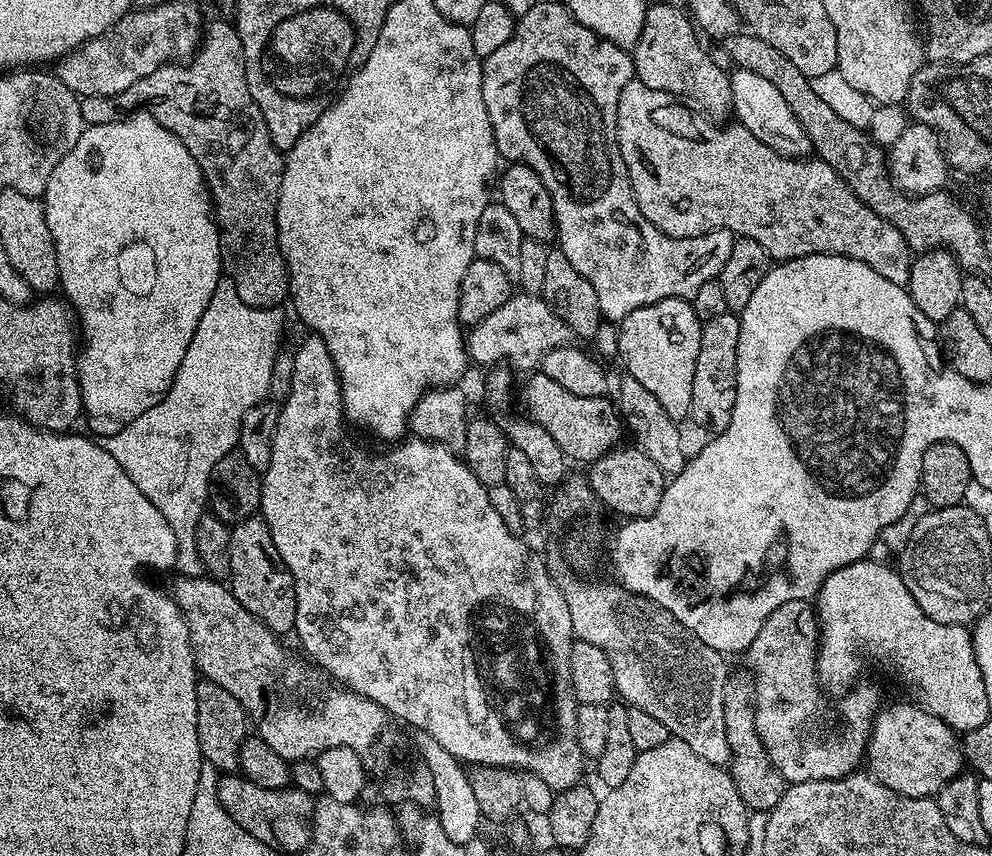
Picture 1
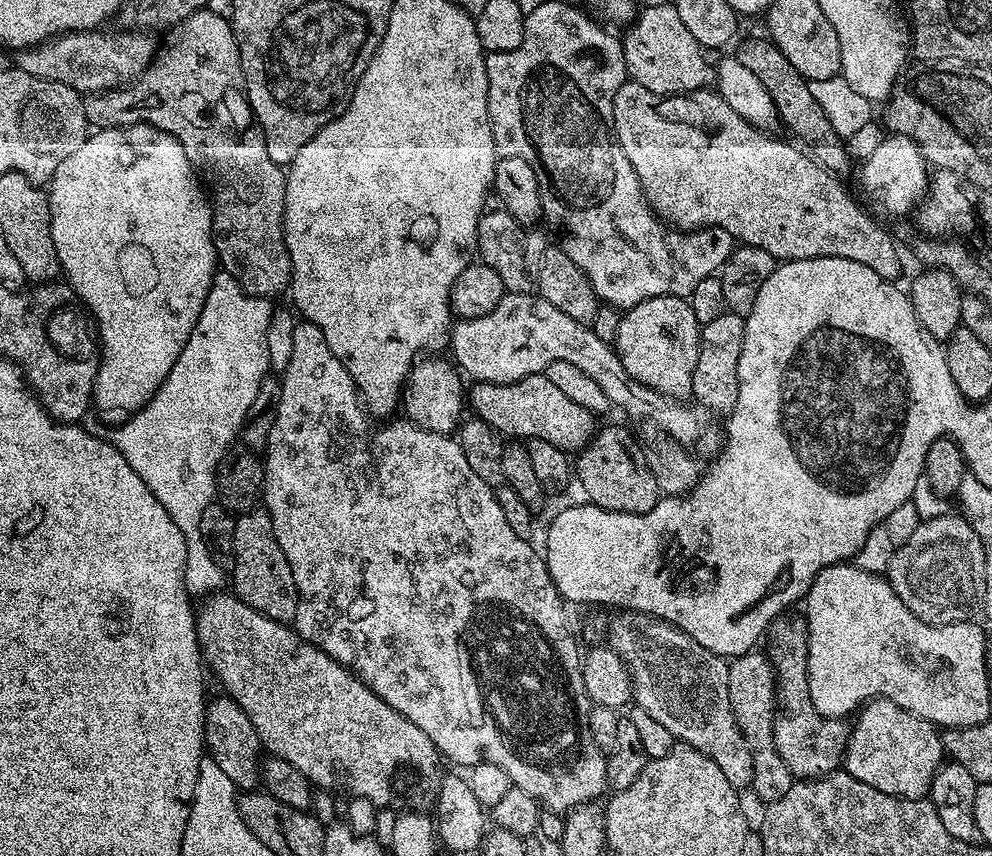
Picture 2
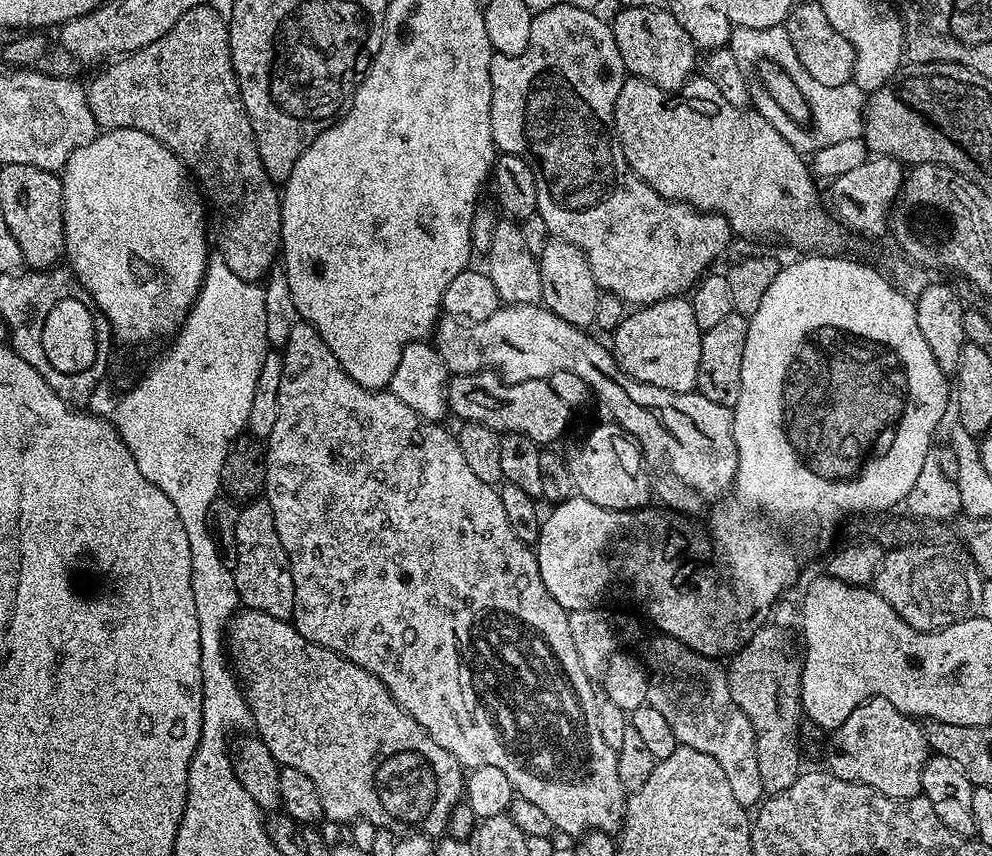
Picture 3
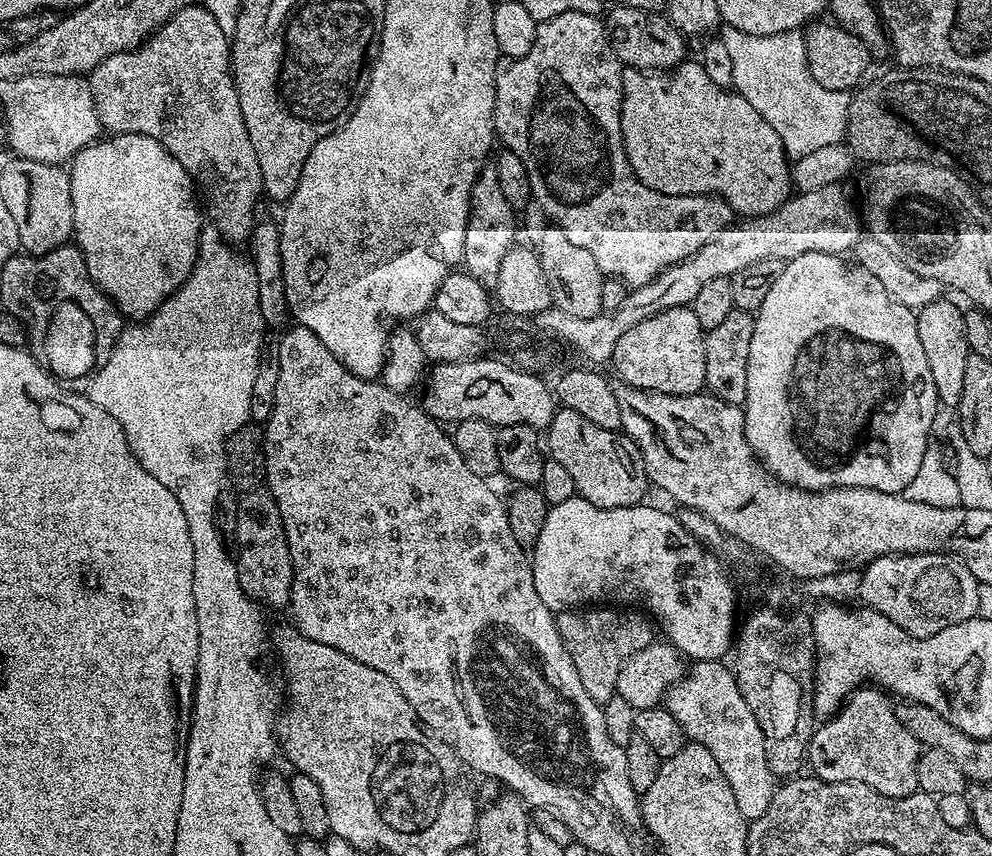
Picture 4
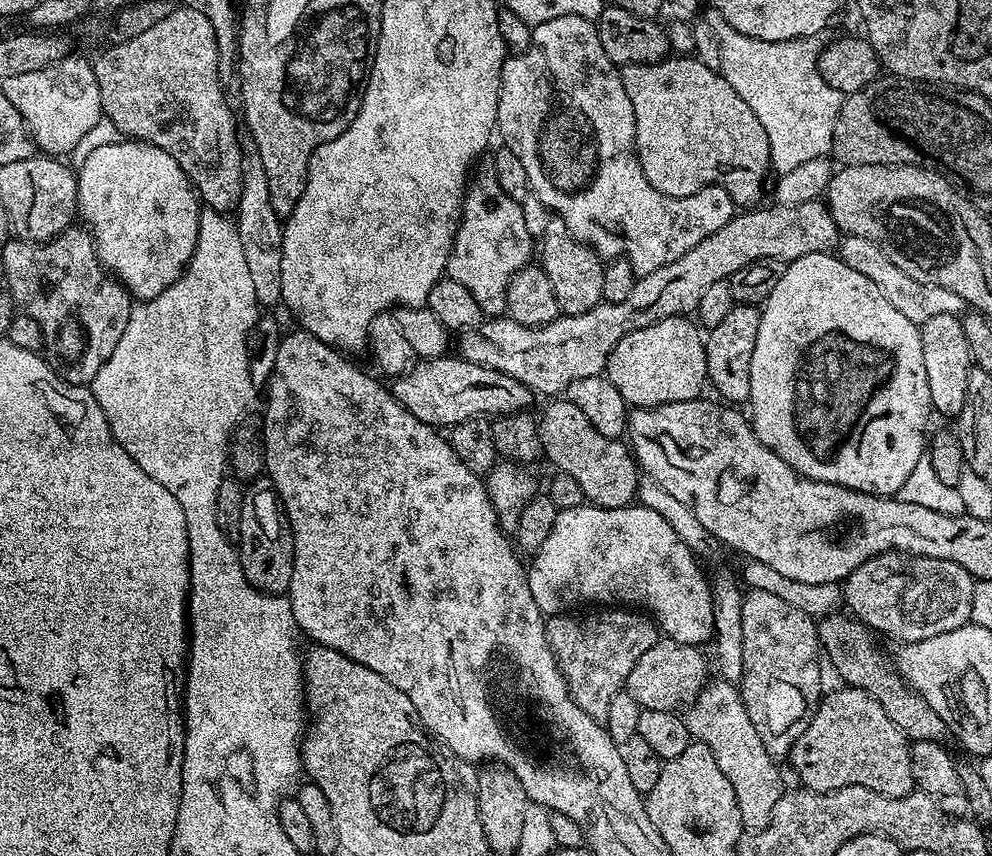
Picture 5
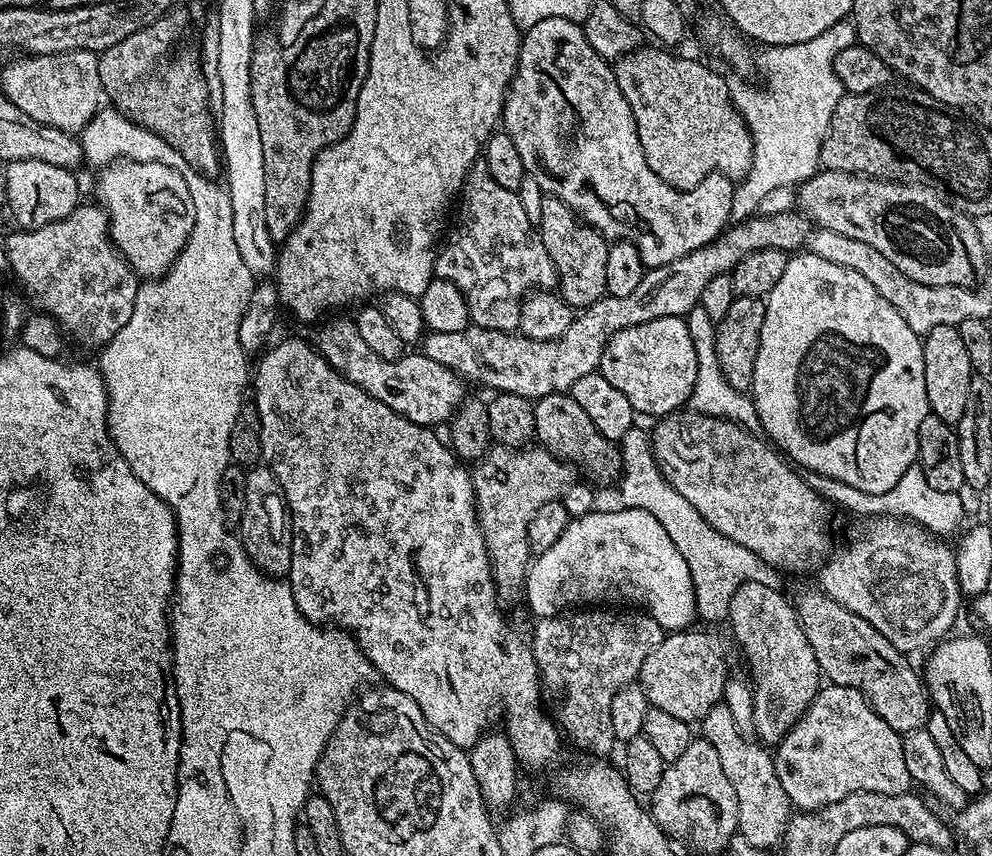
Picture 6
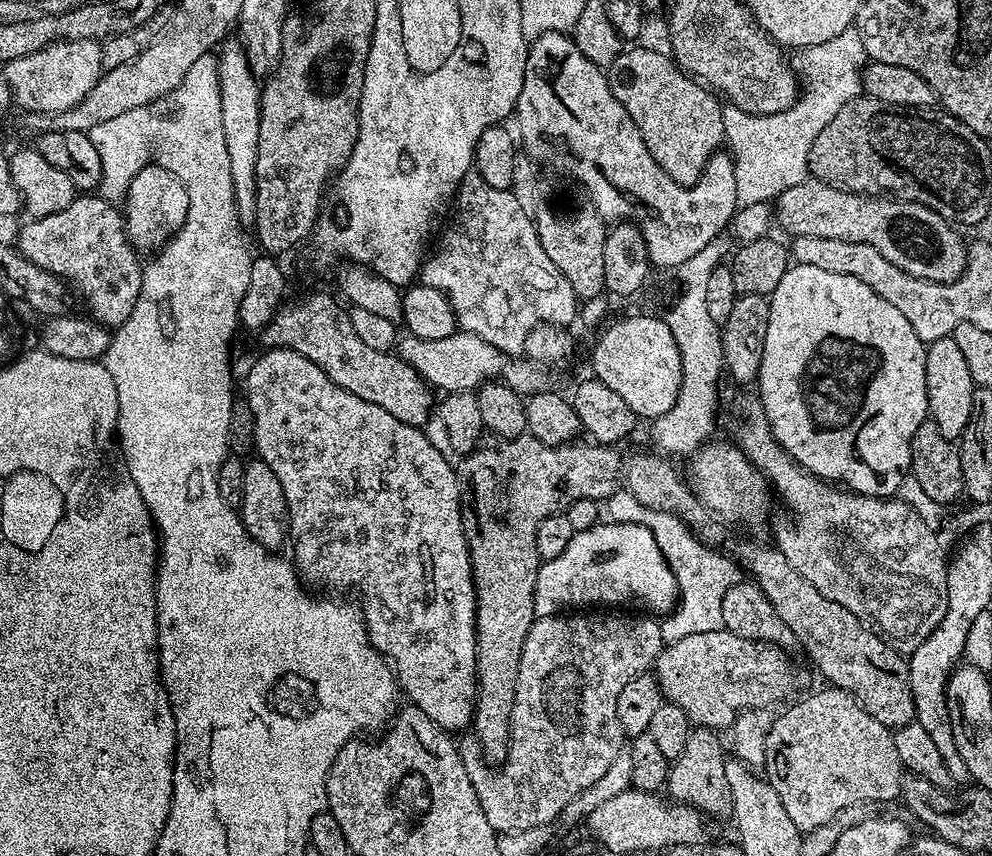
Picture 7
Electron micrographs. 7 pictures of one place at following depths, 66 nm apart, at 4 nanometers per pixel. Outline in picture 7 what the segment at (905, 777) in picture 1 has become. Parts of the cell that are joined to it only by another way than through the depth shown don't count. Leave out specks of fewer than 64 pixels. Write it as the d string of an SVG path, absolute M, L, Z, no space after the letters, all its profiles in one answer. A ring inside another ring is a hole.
M824 686L821 692L799 700L773 724L767 725L764 768L768 783L778 790L778 798L782 798L782 806L786 806L786 814L790 814L790 822L794 822L801 833L812 832L836 819L845 808L864 802L860 800L892 800L901 795L906 769L898 758L898 746L894 746L893 729L882 726L855 696L840 688Z

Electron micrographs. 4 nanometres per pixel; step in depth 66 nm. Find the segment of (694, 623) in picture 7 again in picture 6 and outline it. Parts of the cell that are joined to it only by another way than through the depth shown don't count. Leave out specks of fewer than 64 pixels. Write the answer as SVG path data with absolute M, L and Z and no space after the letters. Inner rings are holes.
M686 498L662 504L658 522L662 522L662 530L670 534L670 540L674 542L674 546L678 546L682 558L686 558L690 566L696 591L696 611L701 621L703 619L725 621L730 610L730 598L734 598L736 591L745 582L760 582L762 570L769 568L769 564L758 558L758 554L718 534L718 530L710 527L702 518L702 514L698 514L698 510L694 510L694 506L686 502Z

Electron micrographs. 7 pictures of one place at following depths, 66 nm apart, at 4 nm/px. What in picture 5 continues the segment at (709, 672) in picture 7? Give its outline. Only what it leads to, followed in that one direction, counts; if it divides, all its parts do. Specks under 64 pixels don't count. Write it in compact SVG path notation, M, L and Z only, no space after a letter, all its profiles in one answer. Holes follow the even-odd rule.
M667 638L657 639L654 646L650 646L650 650L646 650L646 654L642 654L642 658L638 658L638 662L634 662L634 670L630 670L626 691L634 698L634 702L638 702L641 709L649 708L650 710L670 710L687 709L689 704L695 704L696 699L700 697L700 692L705 684L709 683L708 664L710 668L710 660L703 656L701 649L695 644L679 644Z

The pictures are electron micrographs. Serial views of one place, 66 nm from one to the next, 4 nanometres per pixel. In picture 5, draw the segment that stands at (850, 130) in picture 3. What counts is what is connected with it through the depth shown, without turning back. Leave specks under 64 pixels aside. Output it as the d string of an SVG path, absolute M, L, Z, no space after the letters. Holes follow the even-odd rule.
M720 22L716 24L718 38L721 40L720 75L738 90L738 98L754 110L758 122L762 122L762 130L766 130L768 149L772 155L771 167L777 173L794 170L796 166L810 159L827 157L832 152L832 135L836 119L840 113L842 93L834 90L822 78L818 57L821 45L812 38L794 38L782 42L762 42L758 38L750 38L730 25Z

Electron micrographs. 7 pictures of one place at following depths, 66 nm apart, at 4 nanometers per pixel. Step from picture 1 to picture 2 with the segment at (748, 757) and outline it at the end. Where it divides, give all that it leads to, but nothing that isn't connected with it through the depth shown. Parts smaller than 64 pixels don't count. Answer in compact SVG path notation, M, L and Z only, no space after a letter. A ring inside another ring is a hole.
M753 650L744 656L735 657L728 666L728 689L730 690L730 706L734 718L738 722L740 732L752 752L754 774L750 785L764 799L771 802L782 798L786 790L794 783L792 772L782 762L774 742L774 726L778 715L776 698L776 671L772 669L772 661L763 651Z

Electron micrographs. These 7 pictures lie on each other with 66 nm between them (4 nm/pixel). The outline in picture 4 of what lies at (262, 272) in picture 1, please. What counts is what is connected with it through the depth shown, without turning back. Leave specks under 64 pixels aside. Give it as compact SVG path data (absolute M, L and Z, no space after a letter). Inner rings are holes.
M196 4L178 10L138 47L110 54L98 62L86 79L101 129L112 134L146 134L146 138L157 140L188 171L199 195L200 192L204 195L202 204L207 219L208 216L212 219L209 220L211 227L220 231L222 239L237 242L251 237L258 223L256 207L264 196L262 170L258 166L258 154L254 154L254 146L250 146L236 81L232 78L230 37L222 34L207 6Z

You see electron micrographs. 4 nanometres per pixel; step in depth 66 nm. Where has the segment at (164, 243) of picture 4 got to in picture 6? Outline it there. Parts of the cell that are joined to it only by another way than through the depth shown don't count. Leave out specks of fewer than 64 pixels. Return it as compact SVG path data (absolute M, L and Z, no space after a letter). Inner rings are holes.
M118 160L103 169L96 192L100 195L99 203L108 213L108 235L111 236L120 255L140 278L159 278L168 271L169 266L178 258L190 238L194 226L194 202L190 190L184 181L184 172L171 168L162 162L134 162Z

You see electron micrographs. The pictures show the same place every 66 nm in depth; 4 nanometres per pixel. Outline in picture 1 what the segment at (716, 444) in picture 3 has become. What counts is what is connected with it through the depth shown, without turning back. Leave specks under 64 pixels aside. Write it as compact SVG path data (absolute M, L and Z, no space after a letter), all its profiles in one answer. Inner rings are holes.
M514 294L502 302L494 314L486 314L482 322L471 325L466 336L466 347L473 365L500 366L507 362L513 369L532 370L546 354L550 354L550 350L565 347L573 336L564 319L548 305L543 295Z

